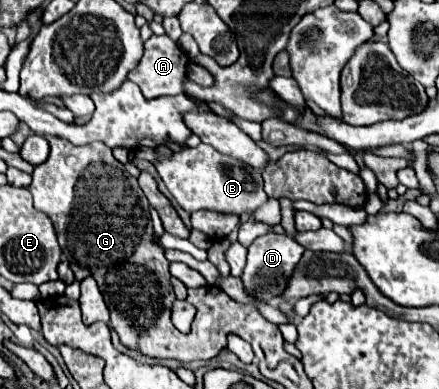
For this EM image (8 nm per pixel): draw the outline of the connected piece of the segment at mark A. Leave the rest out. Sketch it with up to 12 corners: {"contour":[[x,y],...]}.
{"contour":[[151,35],[129,79],[147,99],[185,93],[189,57]]}

